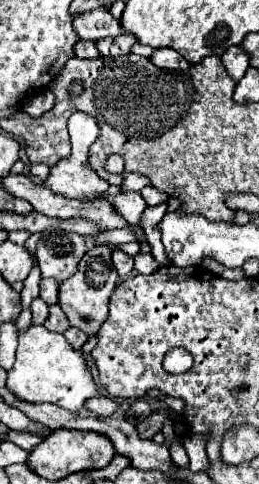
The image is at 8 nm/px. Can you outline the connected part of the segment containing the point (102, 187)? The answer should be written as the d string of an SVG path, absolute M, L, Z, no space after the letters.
M69 119L69 135L73 145L71 155L61 159L49 171L49 177L43 181L43 185L51 189L51 193L69 199L105 193L109 183L89 167L89 147L95 143L99 133L89 133L87 127L81 127L81 119Z

